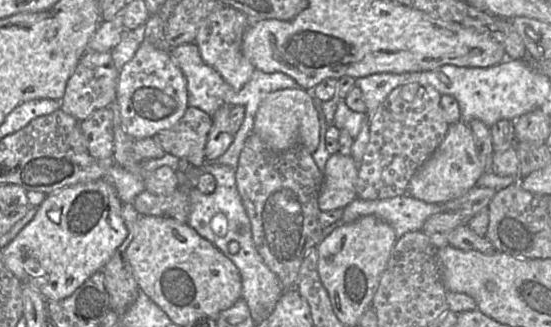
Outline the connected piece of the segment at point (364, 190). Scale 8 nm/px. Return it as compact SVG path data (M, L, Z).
M413 82L396 87L379 105L370 121L369 142L358 167L356 195L364 200L393 198L407 193L413 174L431 157L445 138L449 123L441 107L441 94L432 86Z

